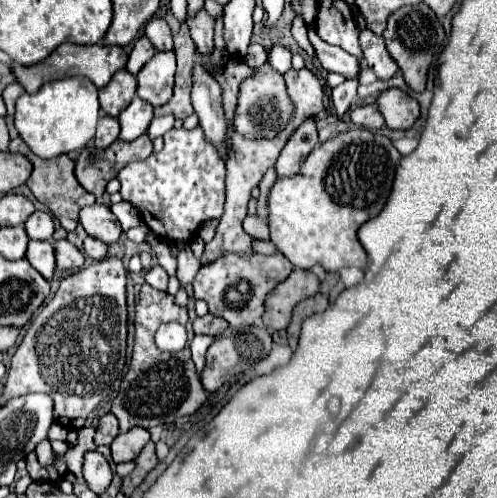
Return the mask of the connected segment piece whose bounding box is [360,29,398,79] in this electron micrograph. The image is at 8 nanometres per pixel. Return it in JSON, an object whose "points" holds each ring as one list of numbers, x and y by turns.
{"points":[[364,29,360,33,360,47,364,51,364,59,368,67,376,73,378,79,390,79,398,71,396,61,386,51,384,39,374,35,370,29]]}

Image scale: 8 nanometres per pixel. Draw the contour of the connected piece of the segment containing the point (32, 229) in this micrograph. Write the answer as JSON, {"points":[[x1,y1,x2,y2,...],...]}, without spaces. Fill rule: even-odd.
{"points":[[34,211,24,225,26,225,26,233,30,239,52,239,54,223,48,213]]}

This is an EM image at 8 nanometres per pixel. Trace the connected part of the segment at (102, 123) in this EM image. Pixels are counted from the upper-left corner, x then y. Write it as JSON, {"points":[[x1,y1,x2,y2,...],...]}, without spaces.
{"points":[[102,115,98,119,98,129,96,129,96,137,94,137,96,147,106,149,110,143,114,143,118,139,118,133,120,133,118,119,110,117,110,115]]}

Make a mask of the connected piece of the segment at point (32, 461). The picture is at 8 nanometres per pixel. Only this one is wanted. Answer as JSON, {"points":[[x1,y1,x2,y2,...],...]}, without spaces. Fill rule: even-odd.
{"points":[[26,455,26,469,34,481,48,481,48,471,36,461,36,455]]}

